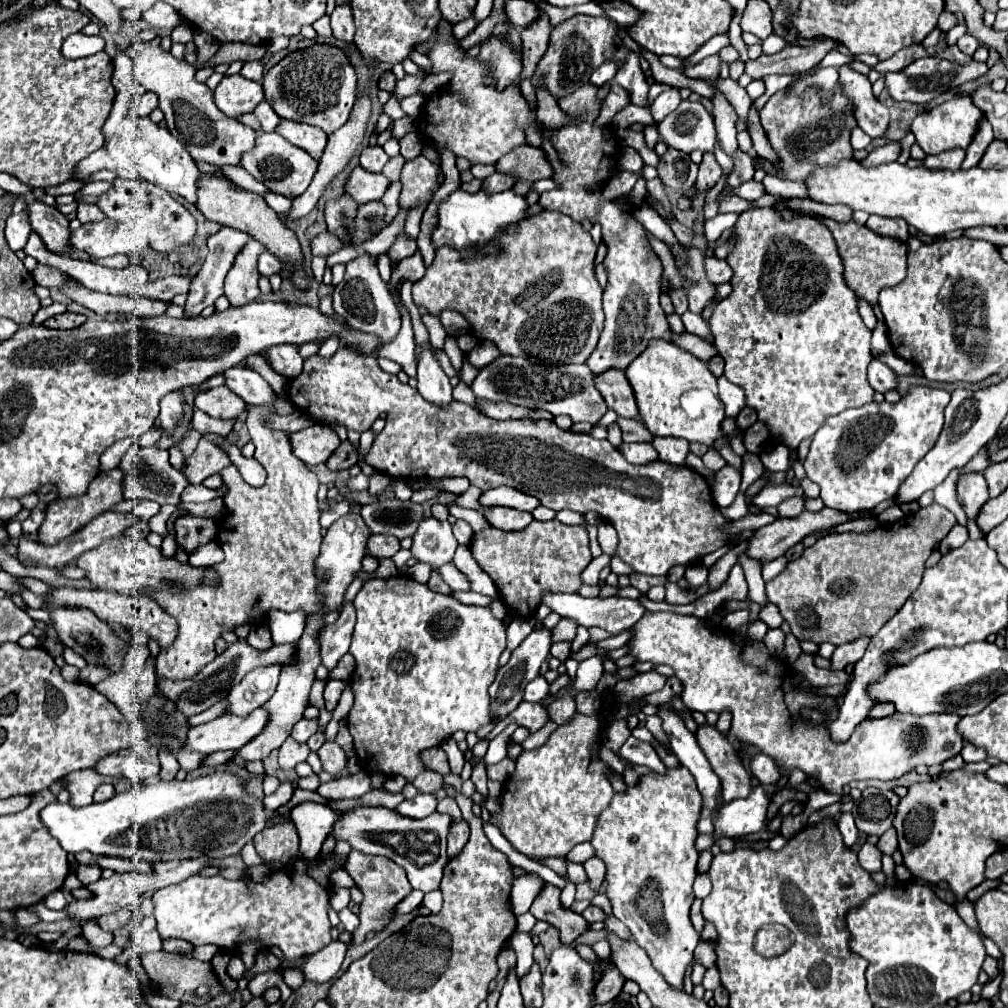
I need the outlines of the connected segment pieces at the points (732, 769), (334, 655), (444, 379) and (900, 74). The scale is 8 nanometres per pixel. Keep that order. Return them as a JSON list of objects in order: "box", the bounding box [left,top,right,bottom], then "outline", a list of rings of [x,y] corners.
[{"box":[696,723,752,803],"outline":[[[704,723],[696,731],[696,739],[700,749],[708,757],[714,773],[722,781],[724,803],[730,803],[738,797],[746,797],[752,789],[750,773],[742,765],[742,759],[738,757],[738,751],[728,741],[728,737],[722,735],[716,727]]]},{"box":[320,601,356,669],"outline":[[[346,601],[340,613],[340,619],[322,631],[320,635],[320,649],[322,649],[322,663],[328,669],[334,669],[338,659],[348,653],[352,631],[356,625],[356,609],[352,601]]]},{"box":[418,347,454,407],"outline":[[[430,347],[424,349],[418,361],[418,391],[438,407],[448,407],[454,401],[450,377],[440,369]]]},{"box":[868,57,988,103],"outline":[[[924,57],[924,59],[916,59],[912,61],[908,67],[894,71],[894,73],[878,73],[872,69],[868,73],[868,78],[871,83],[876,79],[884,77],[886,81],[886,89],[890,91],[890,97],[896,101],[910,101],[910,103],[928,103],[932,99],[936,99],[940,93],[944,93],[946,89],[954,89],[970,79],[978,79],[988,71],[986,63],[980,61],[972,61],[970,65],[958,65],[952,63],[948,59],[940,59],[940,57]]]}]

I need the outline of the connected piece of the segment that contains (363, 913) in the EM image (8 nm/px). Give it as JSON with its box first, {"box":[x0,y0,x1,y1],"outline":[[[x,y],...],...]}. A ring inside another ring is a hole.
{"box":[346,851,412,945],"outline":[[[352,851],[348,855],[346,871],[354,879],[354,885],[364,895],[364,901],[360,905],[360,927],[358,927],[358,931],[352,933],[352,941],[349,944],[359,945],[368,933],[380,933],[388,927],[388,923],[396,917],[396,905],[410,895],[412,885],[406,877],[406,871],[402,871],[402,867],[398,867],[392,859],[364,855],[360,851]]]}

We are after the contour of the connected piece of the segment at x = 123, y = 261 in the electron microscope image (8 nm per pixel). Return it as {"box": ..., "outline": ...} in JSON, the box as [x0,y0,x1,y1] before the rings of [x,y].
{"box":[100,255,128,269],"outline":[[[116,255],[116,257],[108,257],[108,259],[100,259],[100,265],[110,267],[110,269],[124,269],[128,265],[128,257]]]}

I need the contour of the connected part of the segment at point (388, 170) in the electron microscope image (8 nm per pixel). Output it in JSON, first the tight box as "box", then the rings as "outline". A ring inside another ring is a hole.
{"box":[382,155,404,181],"outline":[[[396,155],[396,157],[388,159],[388,163],[384,165],[382,173],[384,173],[390,181],[398,181],[398,175],[400,175],[402,165],[404,165],[404,157],[402,157],[402,155]]]}

